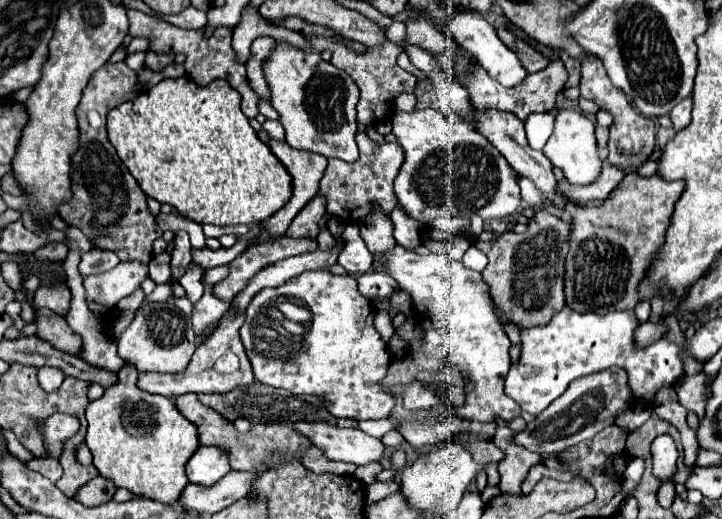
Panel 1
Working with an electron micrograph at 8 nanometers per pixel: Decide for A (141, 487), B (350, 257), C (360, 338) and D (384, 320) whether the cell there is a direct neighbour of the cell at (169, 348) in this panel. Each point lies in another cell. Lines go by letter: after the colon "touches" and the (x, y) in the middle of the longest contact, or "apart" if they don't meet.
A: touches (133, 365)
B: apart
C: apart
D: apart

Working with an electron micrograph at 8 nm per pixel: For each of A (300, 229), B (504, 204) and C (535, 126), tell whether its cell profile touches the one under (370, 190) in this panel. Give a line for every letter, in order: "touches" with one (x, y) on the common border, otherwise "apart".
A: touches (325, 200)
B: touches (398, 172)
C: apart

